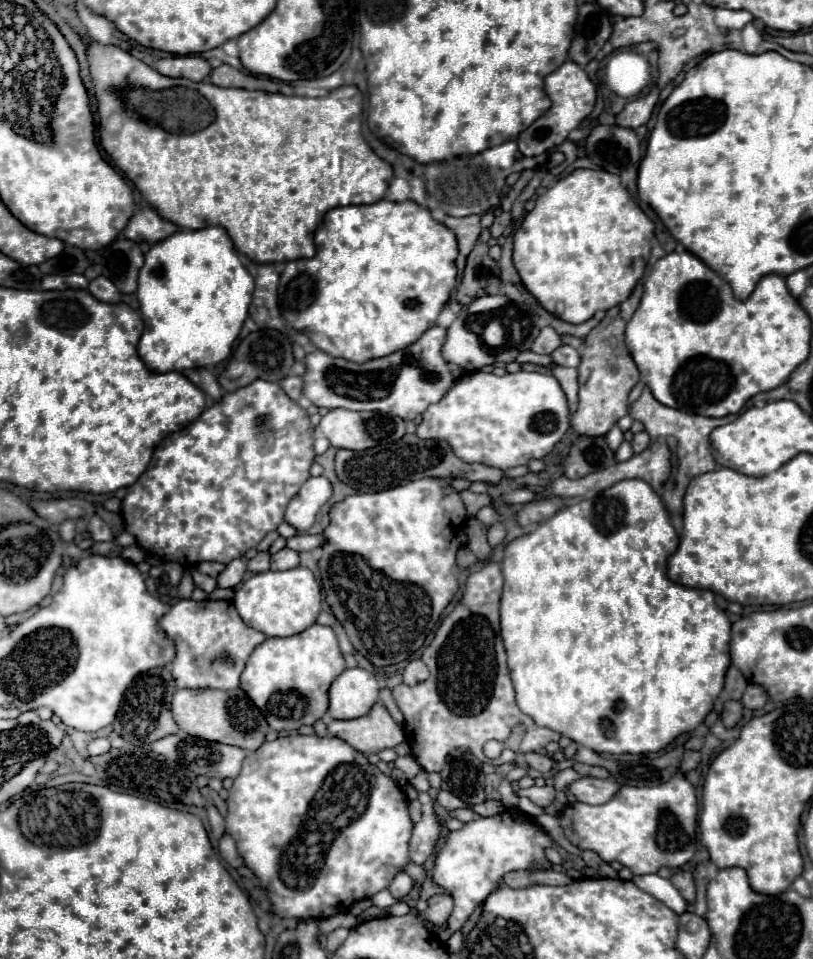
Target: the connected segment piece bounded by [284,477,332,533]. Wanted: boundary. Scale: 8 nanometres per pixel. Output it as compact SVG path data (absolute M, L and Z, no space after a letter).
M310 477L298 491L298 495L288 503L288 509L284 513L284 521L290 523L296 531L308 531L320 507L330 499L332 485L326 477Z

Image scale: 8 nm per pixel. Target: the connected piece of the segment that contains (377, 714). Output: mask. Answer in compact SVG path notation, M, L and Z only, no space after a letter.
M376 703L362 719L328 721L328 733L350 743L360 753L378 753L406 741L402 727L396 725L386 707L380 703Z

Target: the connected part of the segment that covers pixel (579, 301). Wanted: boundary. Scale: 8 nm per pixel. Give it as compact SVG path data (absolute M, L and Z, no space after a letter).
M576 169L536 199L534 209L514 233L512 263L524 287L548 313L566 323L584 323L596 311L608 311L628 299L634 285L644 275L652 237L654 223L634 203L618 175L602 169Z

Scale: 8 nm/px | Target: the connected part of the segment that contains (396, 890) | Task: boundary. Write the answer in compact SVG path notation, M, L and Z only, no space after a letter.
M398 873L394 877L394 881L390 883L388 891L392 893L394 899L404 899L412 891L412 887L414 887L414 881L410 879L410 875L408 873Z

